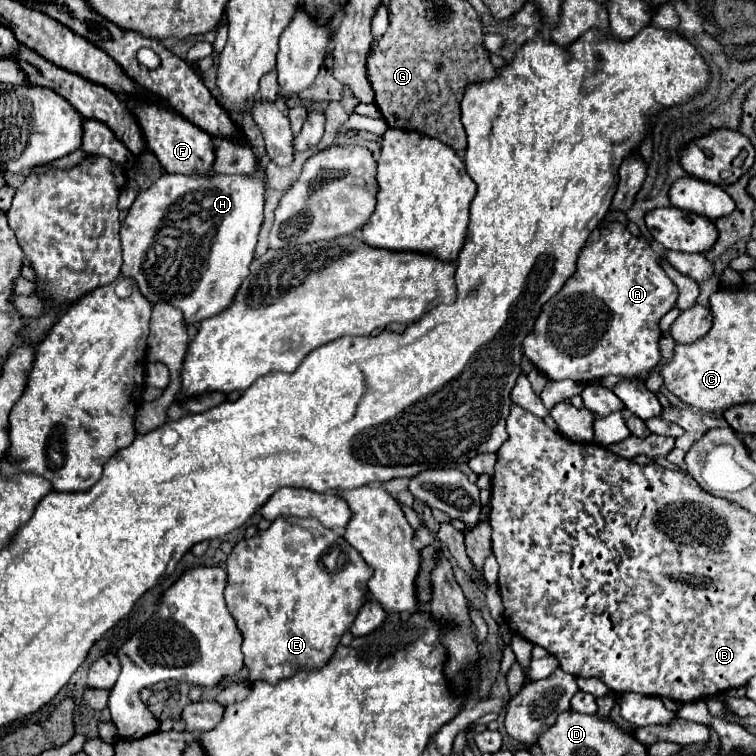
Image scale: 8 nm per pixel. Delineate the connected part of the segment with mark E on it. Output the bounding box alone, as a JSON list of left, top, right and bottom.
[225,516,373,684]

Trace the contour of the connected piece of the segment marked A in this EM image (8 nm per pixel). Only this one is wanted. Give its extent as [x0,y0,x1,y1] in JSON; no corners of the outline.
[523,222,677,384]

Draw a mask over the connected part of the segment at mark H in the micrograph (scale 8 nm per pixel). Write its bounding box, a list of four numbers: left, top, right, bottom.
[121,166,263,324]

